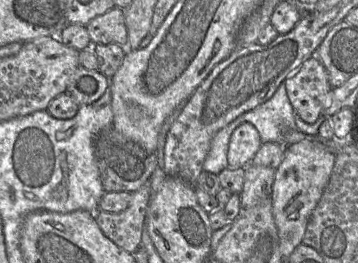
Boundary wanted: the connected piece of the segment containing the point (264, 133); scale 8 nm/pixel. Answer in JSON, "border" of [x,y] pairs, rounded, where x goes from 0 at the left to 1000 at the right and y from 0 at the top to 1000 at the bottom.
{"border":[[[793,312],[749,384],[662,445],[659,487],[676,468],[701,468],[721,494],[732,544],[796,551],[796,502],[832,490],[824,441]]]}

